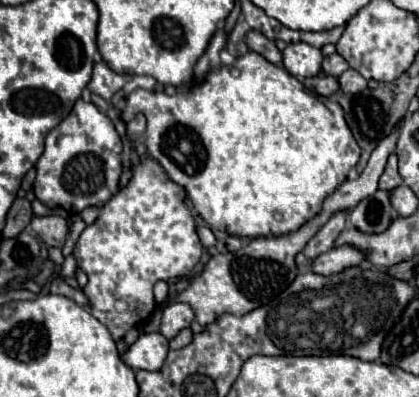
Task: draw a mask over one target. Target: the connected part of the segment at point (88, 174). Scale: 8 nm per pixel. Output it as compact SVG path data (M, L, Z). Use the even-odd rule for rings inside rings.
M78 99L70 115L54 127L46 137L46 149L36 163L36 181L34 195L46 207L62 207L68 213L80 213L90 205L104 205L118 193L118 179L122 173L122 141L116 139L116 129L112 121L98 111L96 105Z

